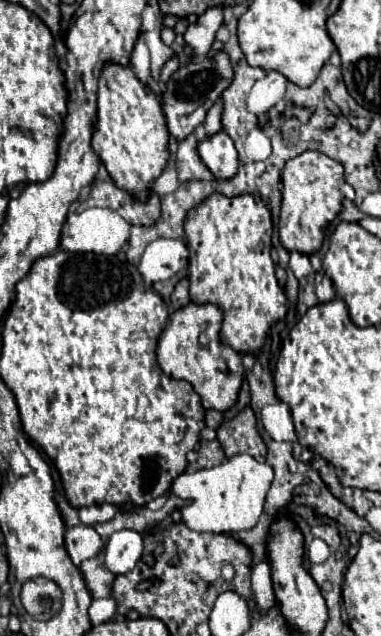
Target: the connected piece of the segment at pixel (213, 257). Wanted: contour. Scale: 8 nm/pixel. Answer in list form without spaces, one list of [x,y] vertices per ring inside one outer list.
[[[215,192],[207,196],[201,204],[197,204],[193,210],[189,210],[185,218],[185,238],[189,248],[187,276],[191,282],[191,300],[197,304],[211,302],[223,310],[225,318],[223,318],[221,340],[241,354],[245,350],[257,354],[257,350],[263,346],[269,326],[281,320],[287,312],[287,298],[275,278],[275,264],[269,254],[271,234],[273,234],[271,210],[265,204],[265,200],[255,194],[241,194],[229,198]]]

